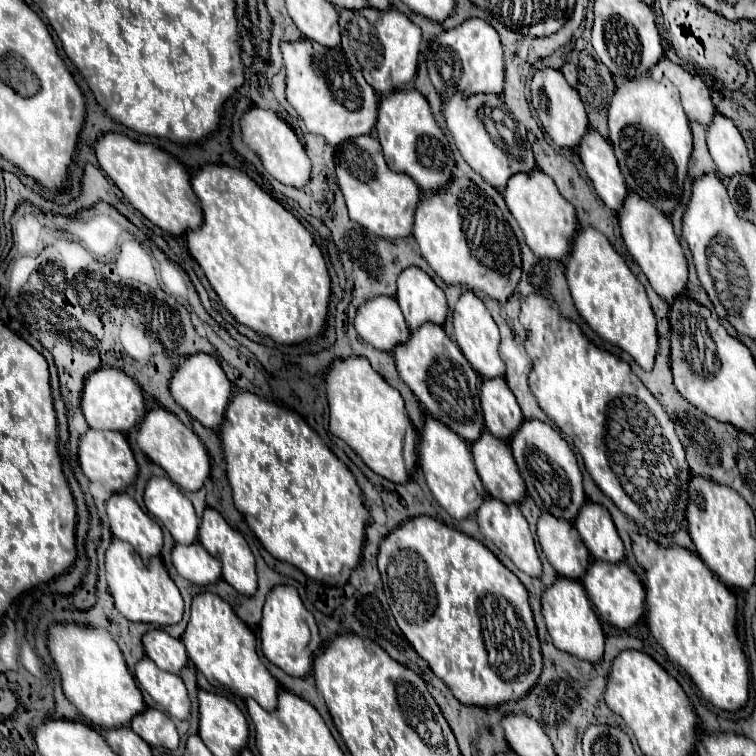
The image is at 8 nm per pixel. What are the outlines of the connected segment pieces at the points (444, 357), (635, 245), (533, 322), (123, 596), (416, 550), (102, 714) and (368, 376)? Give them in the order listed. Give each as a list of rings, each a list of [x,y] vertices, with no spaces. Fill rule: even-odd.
[[[424,324],[410,334],[410,340],[394,350],[400,378],[410,386],[422,408],[466,442],[476,442],[484,430],[482,408],[478,398],[478,374],[462,356],[460,348],[446,336],[442,326]],[[450,352],[450,354],[446,354]],[[434,364],[440,368],[434,370]]]
[[[628,194],[618,218],[620,218],[620,232],[622,232],[622,238],[624,238],[624,244],[630,256],[640,266],[640,270],[646,274],[654,292],[664,302],[672,304],[678,296],[686,292],[686,282],[688,282],[686,258],[672,230],[672,222],[668,220],[668,216],[662,216],[662,212],[658,212],[658,208],[654,208],[650,202],[634,194]]]
[[[530,294],[522,302],[520,322],[528,328],[526,352],[534,360],[528,384],[540,408],[556,422],[556,426],[574,440],[584,466],[598,488],[618,506],[618,510],[646,530],[664,536],[674,534],[686,518],[688,482],[692,478],[686,464],[684,448],[674,432],[674,422],[662,404],[644,388],[630,366],[614,354],[600,350],[580,332],[578,324],[562,318],[548,298]]]
[[[114,538],[106,552],[106,580],[110,584],[114,604],[124,618],[132,622],[146,622],[158,626],[170,626],[182,620],[184,602],[180,590],[168,576],[160,556],[150,558],[148,564],[144,564],[138,552],[130,544]]]
[[[416,516],[384,538],[378,568],[398,628],[418,656],[428,662],[430,670],[444,680],[456,700],[468,706],[496,708],[504,702],[520,700],[534,688],[542,672],[542,654],[528,592],[482,542],[448,528],[436,518]]]
[[[54,624],[48,636],[48,650],[60,670],[66,698],[92,726],[128,726],[134,716],[146,710],[142,692],[128,672],[122,652],[118,652],[118,646],[106,632],[98,632],[98,628],[78,628],[76,624]]]
[[[350,358],[330,366],[326,394],[330,404],[330,432],[342,438],[372,472],[390,482],[406,484],[418,460],[418,434],[410,424],[400,392],[378,376],[368,360]]]

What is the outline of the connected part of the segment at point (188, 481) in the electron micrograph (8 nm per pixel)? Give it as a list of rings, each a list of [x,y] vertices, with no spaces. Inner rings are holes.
[[[154,408],[150,410],[140,428],[138,428],[138,444],[146,452],[146,456],[162,466],[166,474],[176,482],[182,490],[194,492],[204,486],[204,480],[210,474],[210,458],[202,444],[202,440],[194,434],[194,430],[188,430],[172,412],[166,412],[166,408]]]

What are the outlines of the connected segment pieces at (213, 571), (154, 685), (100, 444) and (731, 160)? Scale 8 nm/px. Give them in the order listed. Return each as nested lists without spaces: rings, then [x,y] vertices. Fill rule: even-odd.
[[[200,542],[188,546],[176,544],[172,550],[172,564],[176,572],[192,584],[206,586],[220,580],[220,560],[208,554]]]
[[[142,658],[136,664],[136,680],[168,716],[178,720],[190,718],[190,698],[180,676],[160,670],[150,658]]]
[[[88,430],[86,436],[80,440],[80,450],[78,450],[78,462],[82,472],[88,476],[92,482],[102,482],[108,492],[124,492],[130,486],[134,486],[138,468],[134,460],[134,452],[122,432],[102,432],[102,430]]]
[[[716,114],[706,130],[708,150],[718,166],[718,172],[726,178],[736,174],[752,174],[752,162],[748,158],[748,148],[734,126],[734,122],[722,114]]]

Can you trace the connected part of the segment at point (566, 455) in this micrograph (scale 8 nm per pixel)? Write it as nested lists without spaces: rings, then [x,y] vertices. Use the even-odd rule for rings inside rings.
[[[528,420],[510,440],[510,448],[518,470],[526,482],[528,494],[536,502],[536,506],[556,518],[572,522],[582,504],[586,502],[586,496],[582,486],[582,472],[568,442],[546,422]]]

